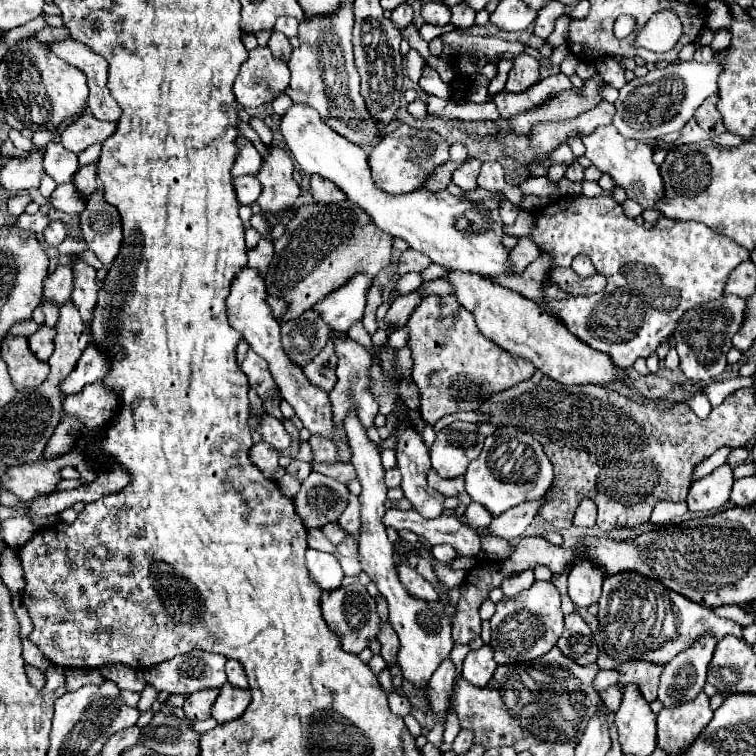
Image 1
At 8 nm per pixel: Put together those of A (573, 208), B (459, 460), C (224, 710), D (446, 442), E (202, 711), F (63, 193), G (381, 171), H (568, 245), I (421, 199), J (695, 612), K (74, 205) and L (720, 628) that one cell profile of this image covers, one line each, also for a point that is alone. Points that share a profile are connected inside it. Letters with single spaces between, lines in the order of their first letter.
A H
B D
C
E
F K
G
I
J L

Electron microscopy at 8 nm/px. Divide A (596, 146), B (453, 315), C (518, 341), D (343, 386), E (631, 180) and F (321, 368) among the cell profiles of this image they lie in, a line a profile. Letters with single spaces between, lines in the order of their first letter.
A E
B
C
D
F

